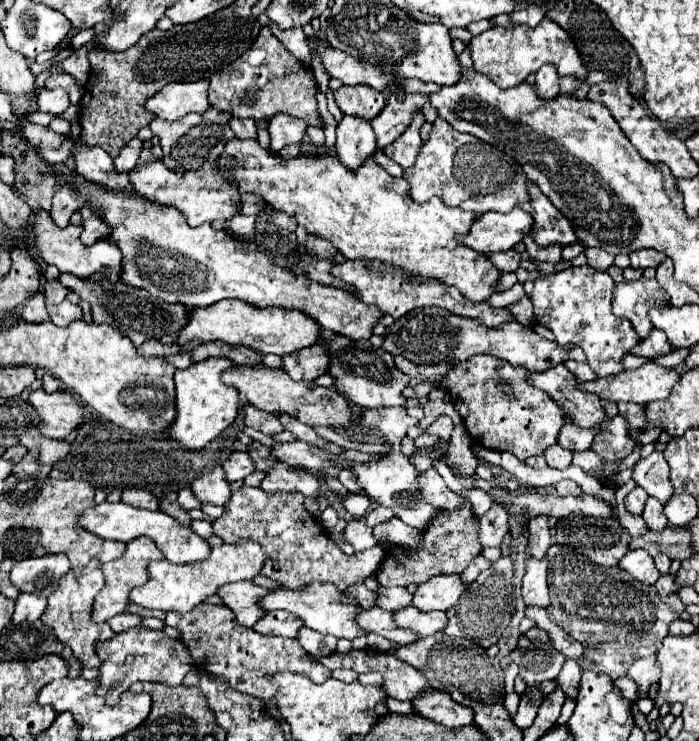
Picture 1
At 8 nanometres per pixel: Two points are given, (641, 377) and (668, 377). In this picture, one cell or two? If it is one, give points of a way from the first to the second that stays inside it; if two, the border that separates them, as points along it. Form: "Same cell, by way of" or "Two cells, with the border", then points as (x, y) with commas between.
Same cell, by way of (654, 382)

